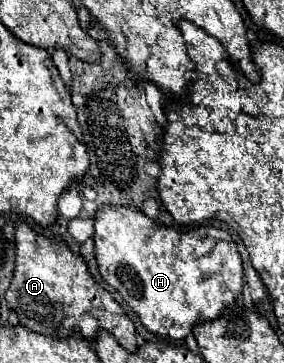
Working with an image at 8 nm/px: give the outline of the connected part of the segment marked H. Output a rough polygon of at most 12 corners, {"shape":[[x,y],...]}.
{"shape":[[95,214],[95,258],[141,324],[183,342],[235,308],[227,230]]}

